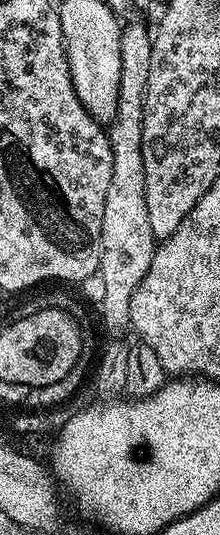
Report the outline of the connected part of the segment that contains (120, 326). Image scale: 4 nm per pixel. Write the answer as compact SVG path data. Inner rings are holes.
M142 25L125 26L120 32L122 49L122 81L120 104L110 127L114 173L106 193L106 209L102 209L102 241L98 274L106 284L106 297L98 305L108 331L128 331L132 318L130 303L138 285L150 269L152 254L158 240L150 229L150 213L146 213L146 177L142 157L142 121L144 120L144 90L150 81L150 57L153 36Z

